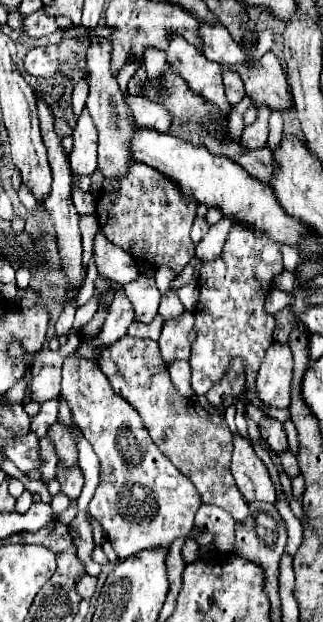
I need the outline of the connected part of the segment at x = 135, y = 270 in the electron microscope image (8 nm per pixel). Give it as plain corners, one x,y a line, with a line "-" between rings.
101,231
95,237
95,265
107,281
115,281
119,285
131,283
139,277
139,267
135,259
121,247
111,245

